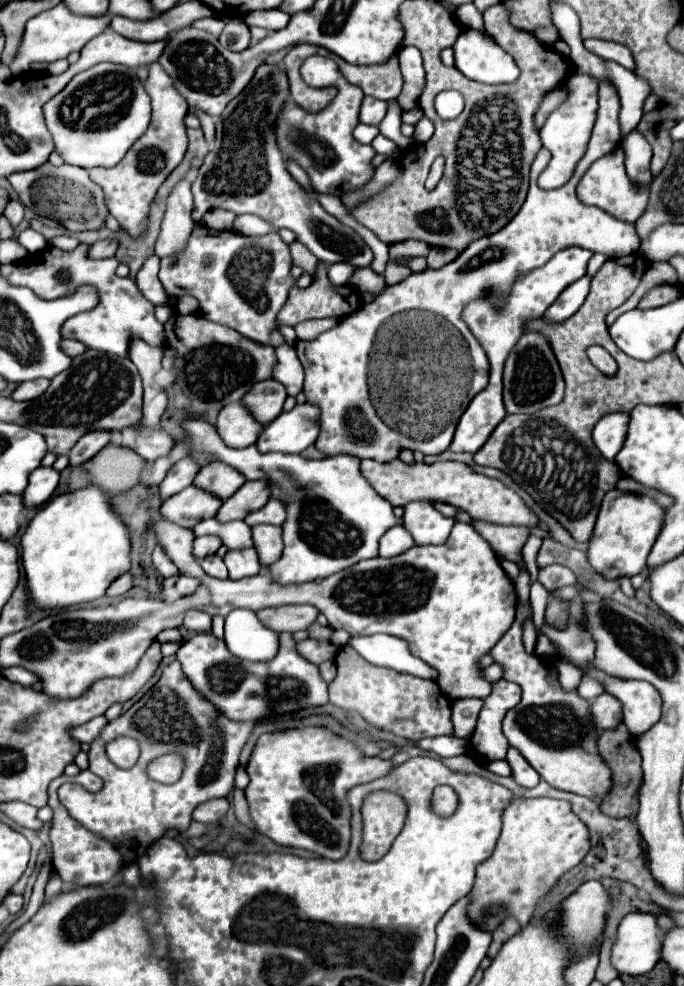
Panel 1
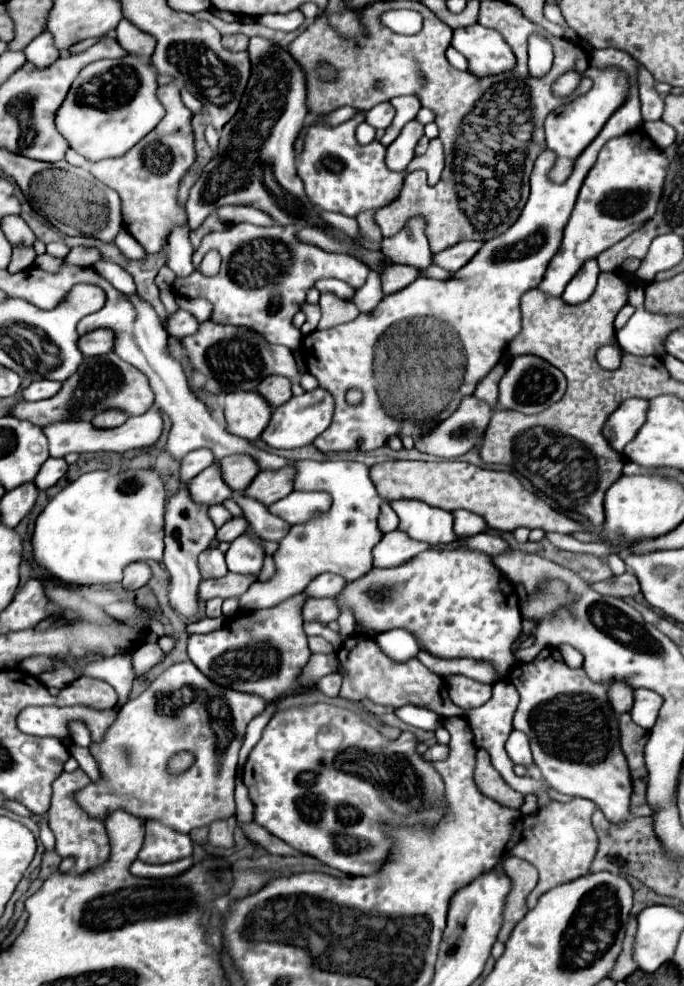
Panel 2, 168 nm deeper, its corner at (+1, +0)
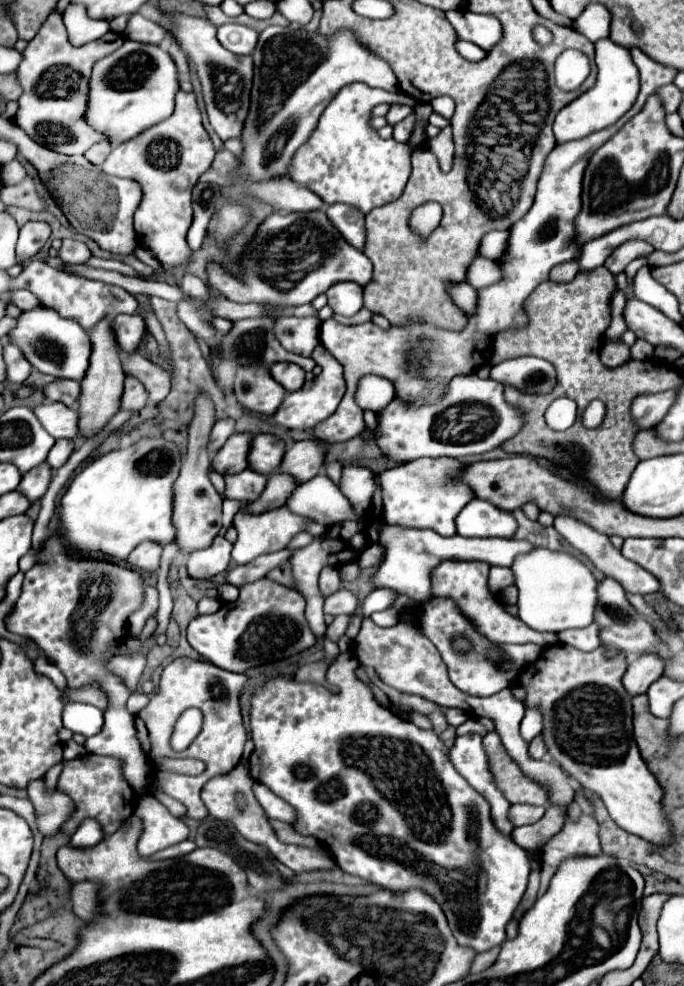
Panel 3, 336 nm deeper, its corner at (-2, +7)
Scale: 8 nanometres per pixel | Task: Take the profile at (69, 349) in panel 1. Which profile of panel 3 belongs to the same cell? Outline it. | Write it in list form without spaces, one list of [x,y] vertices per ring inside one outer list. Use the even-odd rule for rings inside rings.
[[[117,315],[113,319],[113,327],[117,329],[117,345],[121,345],[125,353],[131,353],[139,347],[139,341],[145,333],[141,315]]]

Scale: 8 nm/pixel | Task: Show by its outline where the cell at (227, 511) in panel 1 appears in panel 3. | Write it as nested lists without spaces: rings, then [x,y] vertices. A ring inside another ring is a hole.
[[[305,439],[297,441],[291,449],[285,451],[283,461],[277,471],[289,473],[297,483],[305,483],[311,477],[321,473],[321,465],[325,459],[325,445]]]

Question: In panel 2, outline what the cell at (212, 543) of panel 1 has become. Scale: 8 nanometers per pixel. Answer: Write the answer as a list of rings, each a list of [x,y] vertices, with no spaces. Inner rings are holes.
[[[238,516],[238,518],[232,518],[230,522],[226,522],[222,528],[218,528],[218,534],[216,534],[216,540],[218,542],[232,542],[236,540],[238,536],[242,536],[248,528],[248,520],[244,516]]]

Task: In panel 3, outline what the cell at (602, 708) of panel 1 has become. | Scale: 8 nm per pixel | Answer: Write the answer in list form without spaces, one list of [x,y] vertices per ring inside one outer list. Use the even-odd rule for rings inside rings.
[[[641,655],[637,661],[629,663],[623,675],[623,687],[629,697],[645,693],[649,685],[661,677],[663,665],[663,659],[657,655]]]

